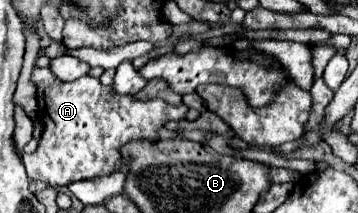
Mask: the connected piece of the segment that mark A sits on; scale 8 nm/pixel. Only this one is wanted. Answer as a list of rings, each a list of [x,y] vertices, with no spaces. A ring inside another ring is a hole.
[[[35,68],[33,82],[37,84],[37,120],[43,124],[43,138],[33,154],[23,156],[23,164],[31,180],[43,180],[49,186],[67,186],[77,180],[113,174],[121,158],[121,144],[143,136],[157,136],[163,122],[181,120],[187,114],[185,104],[171,106],[161,98],[127,102],[127,96],[117,98],[111,86],[103,86],[91,76],[61,82],[53,78],[51,70]]]

